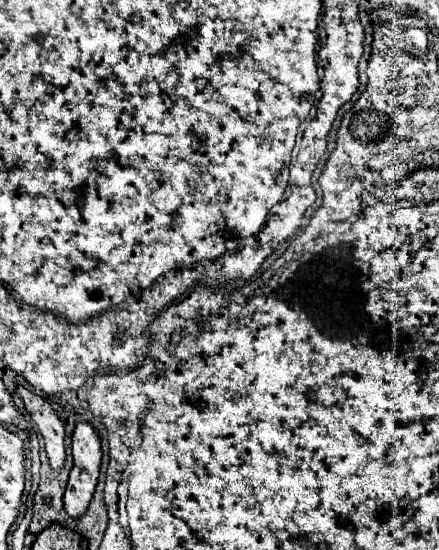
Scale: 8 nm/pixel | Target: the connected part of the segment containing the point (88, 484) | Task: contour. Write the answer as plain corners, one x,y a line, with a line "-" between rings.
83,421
77,423
73,433
73,469
65,489
65,511
71,517
85,513
99,477
101,465
101,439
97,429

